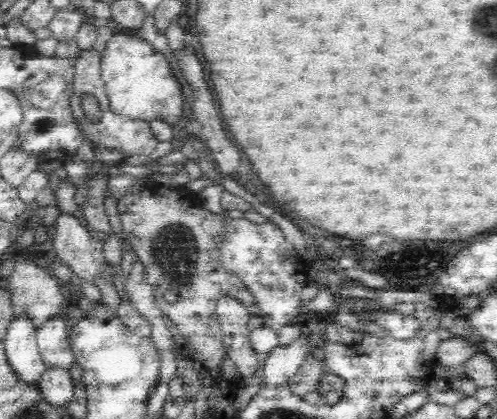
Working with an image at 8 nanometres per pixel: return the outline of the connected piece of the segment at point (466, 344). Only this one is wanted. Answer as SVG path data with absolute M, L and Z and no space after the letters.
M453 334L451 338L442 341L437 347L436 363L448 367L463 365L480 351L476 342Z

